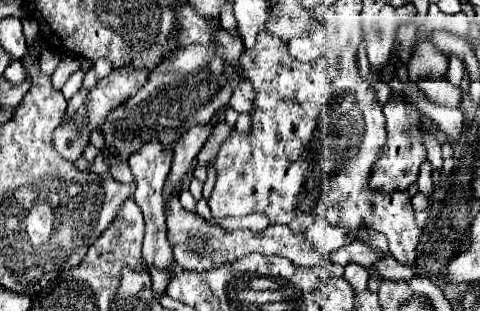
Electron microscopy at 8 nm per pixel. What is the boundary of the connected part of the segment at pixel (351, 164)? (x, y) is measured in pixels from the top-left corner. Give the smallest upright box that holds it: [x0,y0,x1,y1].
[208,27,422,265]

